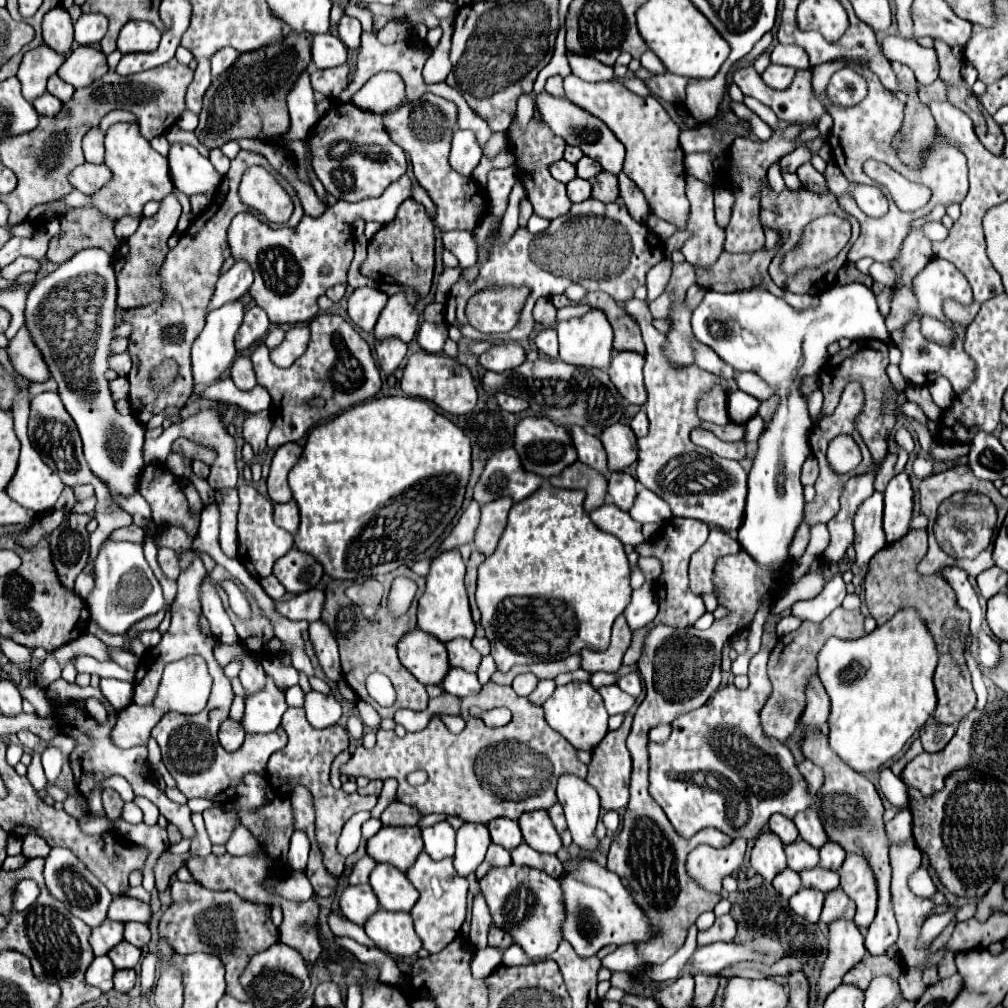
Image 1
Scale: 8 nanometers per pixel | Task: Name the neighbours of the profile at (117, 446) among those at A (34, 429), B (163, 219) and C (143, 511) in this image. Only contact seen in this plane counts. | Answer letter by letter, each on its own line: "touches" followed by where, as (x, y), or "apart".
A: touches (80, 438)
B: touches (115, 283)
C: touches (127, 495)

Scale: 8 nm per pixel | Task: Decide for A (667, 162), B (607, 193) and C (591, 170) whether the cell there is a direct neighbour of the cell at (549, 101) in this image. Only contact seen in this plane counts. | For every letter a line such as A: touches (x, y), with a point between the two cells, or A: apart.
A: touches (604, 124)
B: touches (610, 173)
C: touches (595, 160)

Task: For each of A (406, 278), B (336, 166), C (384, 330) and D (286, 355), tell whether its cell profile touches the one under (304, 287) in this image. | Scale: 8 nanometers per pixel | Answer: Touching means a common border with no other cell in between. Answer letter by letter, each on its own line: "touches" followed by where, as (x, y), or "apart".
A: touches (396, 212)
B: touches (373, 196)
C: apart
D: touches (297, 324)

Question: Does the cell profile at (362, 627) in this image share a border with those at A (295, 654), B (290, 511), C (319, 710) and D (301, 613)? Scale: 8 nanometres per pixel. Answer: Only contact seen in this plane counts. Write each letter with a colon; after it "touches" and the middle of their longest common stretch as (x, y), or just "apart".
A: apart
B: apart
C: apart
D: touches (323, 604)

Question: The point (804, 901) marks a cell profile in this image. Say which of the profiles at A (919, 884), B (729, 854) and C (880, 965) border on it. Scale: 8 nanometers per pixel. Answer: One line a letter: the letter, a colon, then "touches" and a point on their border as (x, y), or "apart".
A: apart
B: apart
C: apart

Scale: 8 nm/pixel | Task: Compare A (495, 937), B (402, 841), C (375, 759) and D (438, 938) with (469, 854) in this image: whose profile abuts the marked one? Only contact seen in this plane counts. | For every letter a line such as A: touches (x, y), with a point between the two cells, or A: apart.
A: apart
B: apart
C: touches (476, 822)
D: touches (455, 869)

